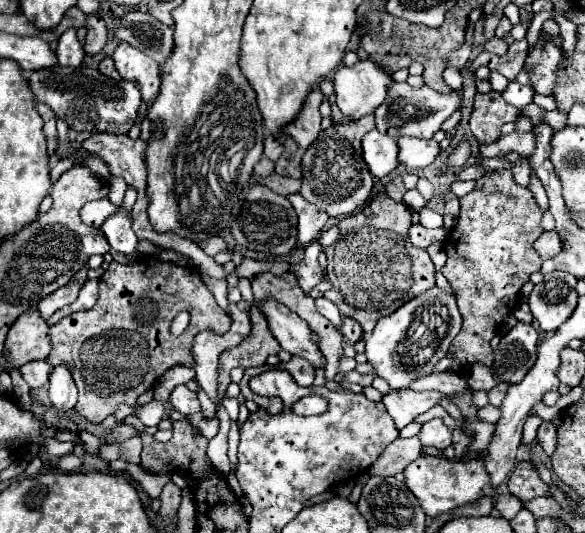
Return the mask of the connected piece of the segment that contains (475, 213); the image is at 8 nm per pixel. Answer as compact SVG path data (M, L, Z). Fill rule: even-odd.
M510 169L478 179L476 189L460 197L460 219L444 241L448 261L442 267L442 275L458 295L458 307L464 319L450 347L454 355L450 369L464 371L478 361L484 365L494 363L490 339L496 335L504 317L514 311L520 287L530 279L530 273L540 271L542 265L534 249L536 239L544 233L540 221L542 211L532 193L514 181Z

